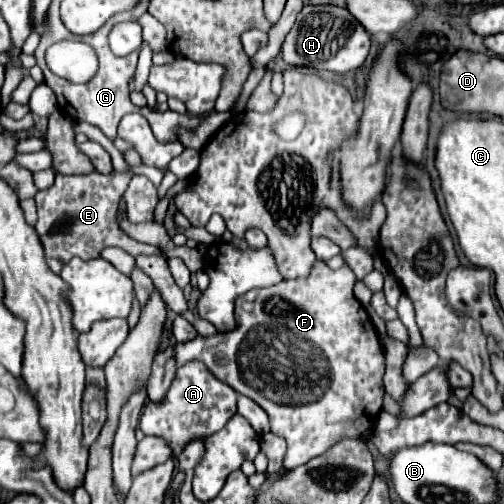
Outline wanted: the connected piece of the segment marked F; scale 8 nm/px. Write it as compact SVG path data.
M316 260L316 264L312 266L312 274L308 278L296 278L296 280L282 280L276 286L270 288L256 288L250 290L248 294L242 294L236 300L236 328L230 332L220 332L214 336L198 336L186 344L176 344L176 362L178 366L186 364L188 360L200 360L206 366L210 366L210 372L220 378L222 382L226 382L228 386L232 386L236 392L252 398L258 406L262 406L266 410L266 414L270 416L270 432L278 434L280 438L284 438L288 442L288 452L284 458L284 468L296 468L300 464L306 464L308 460L312 460L314 456L320 456L328 450L328 446L334 446L336 442L344 440L344 438L354 438L354 440L362 440L368 442L374 434L374 424L376 418L382 410L382 398L384 398L384 388L382 388L382 376L384 376L384 354L382 354L382 346L380 346L380 338L376 328L370 324L370 316L368 316L368 328L366 328L366 310L364 306L354 298L352 294L352 286L356 282L354 272L350 270L348 264L344 264L338 270L330 270L324 262Z

